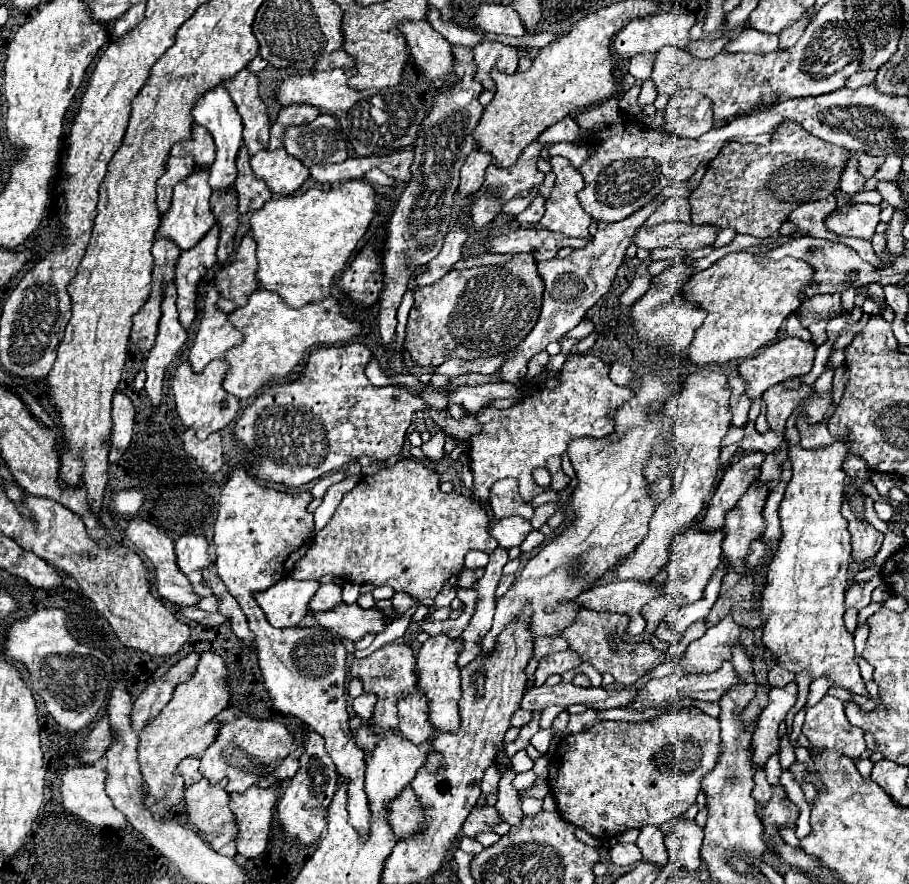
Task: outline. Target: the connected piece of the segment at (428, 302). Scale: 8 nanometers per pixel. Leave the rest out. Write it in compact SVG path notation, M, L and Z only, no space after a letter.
M514 255L504 265L484 265L464 271L450 271L440 281L416 287L414 305L410 309L408 327L406 327L406 343L404 349L410 353L412 361L420 367L438 367L438 363L446 359L480 359L494 357L512 351L520 345L520 341L532 331L538 321L542 307L542 291L544 281L538 273L536 259L532 255Z

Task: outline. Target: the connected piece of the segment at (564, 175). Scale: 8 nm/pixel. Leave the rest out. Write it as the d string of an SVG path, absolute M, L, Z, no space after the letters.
M550 157L550 165L556 175L556 185L544 203L546 213L540 219L540 227L566 237L588 237L592 217L580 207L576 197L580 185L584 185L582 175L564 157Z

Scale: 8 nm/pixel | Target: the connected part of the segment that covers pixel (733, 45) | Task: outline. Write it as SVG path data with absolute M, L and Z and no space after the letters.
M746 29L738 35L738 39L726 43L724 51L728 53L758 53L766 55L778 49L778 35L762 35L760 31Z

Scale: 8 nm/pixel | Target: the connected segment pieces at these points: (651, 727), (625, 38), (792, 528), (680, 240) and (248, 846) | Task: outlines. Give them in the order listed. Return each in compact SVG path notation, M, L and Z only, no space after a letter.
M696 707L674 709L660 715L654 721L624 723L604 721L594 727L566 735L550 759L548 785L556 799L560 815L576 827L586 829L592 837L608 839L626 829L640 829L644 825L662 825L668 819L676 819L694 805L700 793L702 775L714 769L720 751L720 727L718 719L704 715Z
M666 9L660 13L654 13L650 17L642 17L642 19L634 19L630 21L626 27L622 27L622 31L614 37L614 51L622 57L622 59L632 59L638 53L658 53L662 47L672 45L676 49L686 51L686 47L692 43L690 39L690 27L696 23L696 15L688 13L688 11L676 11L676 9Z
M834 441L828 449L806 451L800 445L792 445L788 449L788 459L792 463L792 479L786 487L786 495L780 503L780 523L782 523L782 541L780 547L768 567L768 587L762 595L762 611L764 627L762 627L762 643L776 657L776 665L790 673L808 671L812 679L828 677L832 681L830 687L840 687L856 695L864 695L870 699L870 693L864 687L860 677L860 669L854 661L854 637L846 631L842 615L844 615L844 593L846 593L846 573L850 565L850 533L848 523L840 513L844 499L844 471L842 463L846 459L846 445L842 441Z
M660 223L656 227L640 227L632 243L646 251L677 248L684 251L702 249L714 243L716 227L694 227L694 223Z
M252 785L244 795L230 795L230 811L234 813L234 821L238 825L236 855L246 859L260 859L270 833L272 809L276 803L276 787L258 789Z

